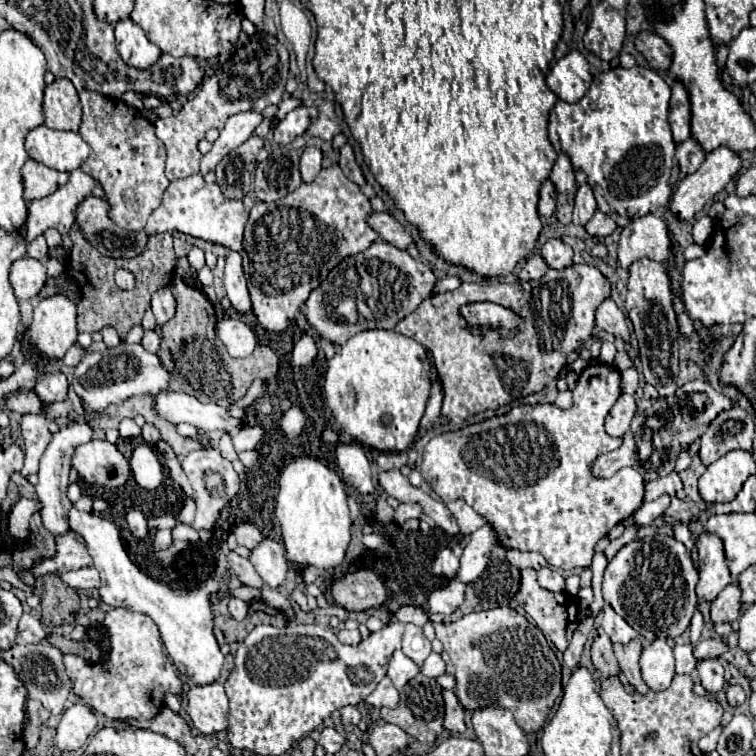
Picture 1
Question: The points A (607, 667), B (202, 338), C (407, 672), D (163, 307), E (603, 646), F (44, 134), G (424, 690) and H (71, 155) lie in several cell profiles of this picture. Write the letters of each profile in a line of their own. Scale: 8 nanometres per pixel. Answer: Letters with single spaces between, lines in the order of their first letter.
A E
B
C
D
F H
G

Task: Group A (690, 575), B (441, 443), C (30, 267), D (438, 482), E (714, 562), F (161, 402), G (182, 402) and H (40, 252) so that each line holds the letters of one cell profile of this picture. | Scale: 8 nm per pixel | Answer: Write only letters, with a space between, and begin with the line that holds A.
A
B D
C
E
F G
H

